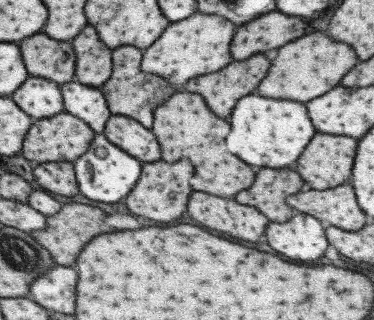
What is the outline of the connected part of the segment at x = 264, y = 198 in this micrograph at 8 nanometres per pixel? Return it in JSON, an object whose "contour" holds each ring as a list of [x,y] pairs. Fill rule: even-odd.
{"contour":[[[268,170],[262,176],[256,172],[258,180],[254,178],[252,186],[244,192],[238,192],[234,200],[238,204],[254,206],[260,210],[270,222],[286,222],[292,216],[290,206],[284,204],[284,198],[290,194],[297,194],[305,188],[303,180],[292,170]]]}

